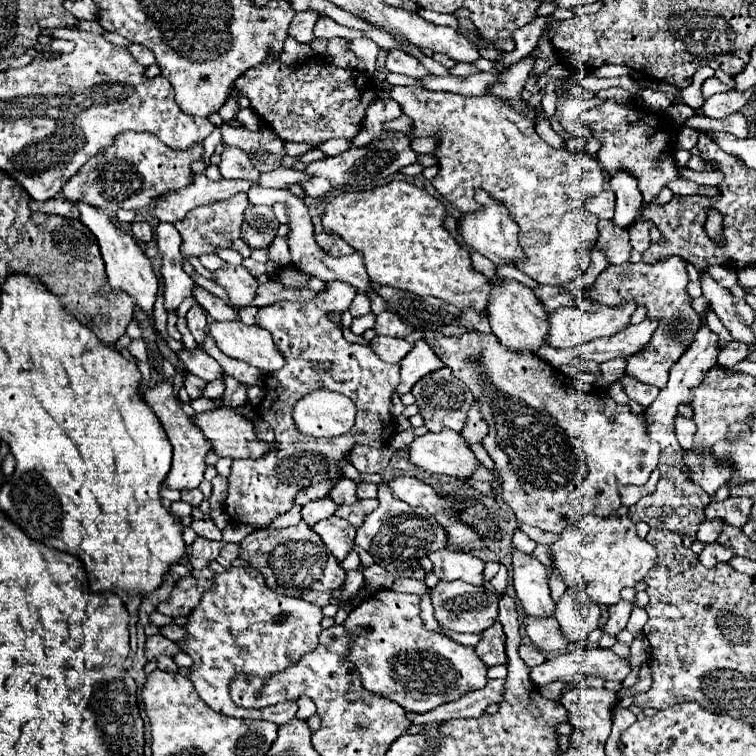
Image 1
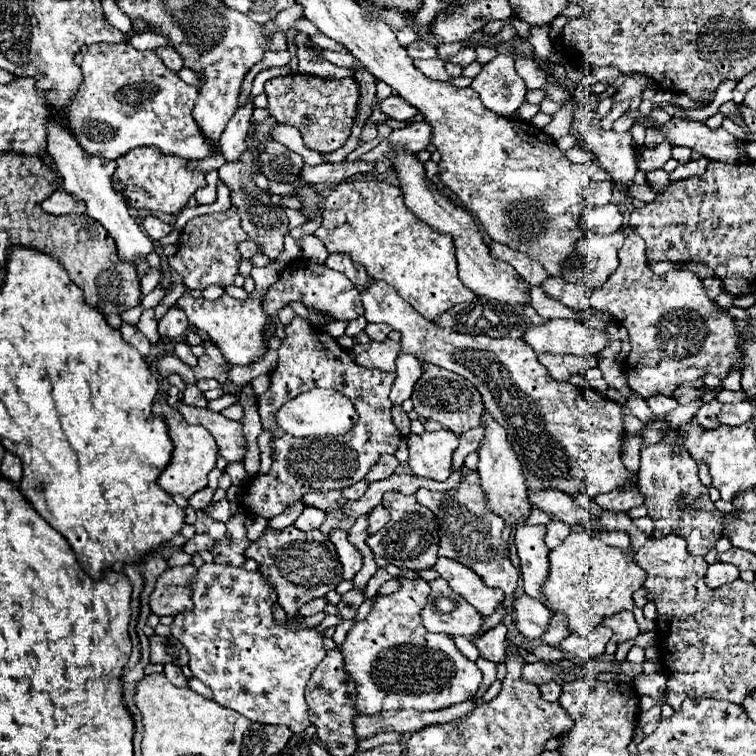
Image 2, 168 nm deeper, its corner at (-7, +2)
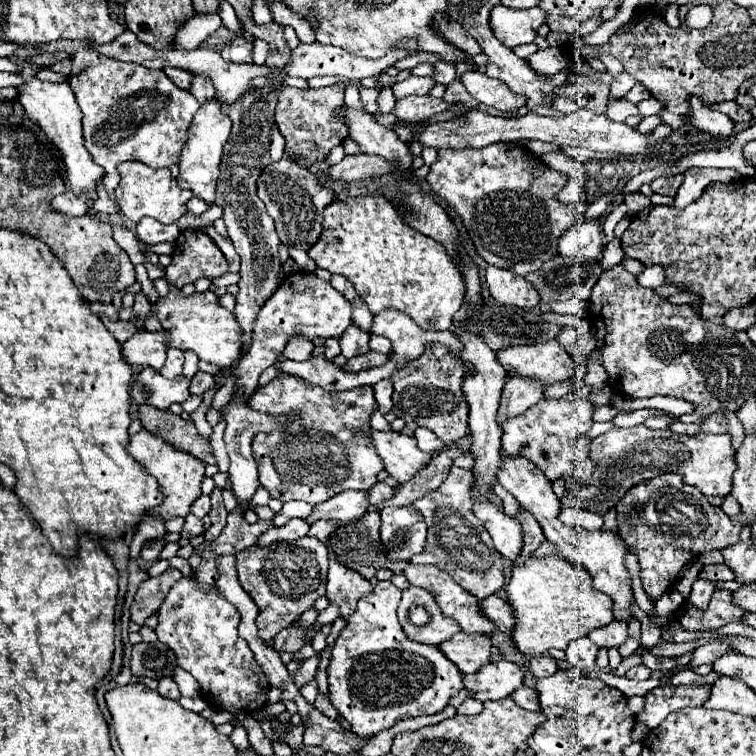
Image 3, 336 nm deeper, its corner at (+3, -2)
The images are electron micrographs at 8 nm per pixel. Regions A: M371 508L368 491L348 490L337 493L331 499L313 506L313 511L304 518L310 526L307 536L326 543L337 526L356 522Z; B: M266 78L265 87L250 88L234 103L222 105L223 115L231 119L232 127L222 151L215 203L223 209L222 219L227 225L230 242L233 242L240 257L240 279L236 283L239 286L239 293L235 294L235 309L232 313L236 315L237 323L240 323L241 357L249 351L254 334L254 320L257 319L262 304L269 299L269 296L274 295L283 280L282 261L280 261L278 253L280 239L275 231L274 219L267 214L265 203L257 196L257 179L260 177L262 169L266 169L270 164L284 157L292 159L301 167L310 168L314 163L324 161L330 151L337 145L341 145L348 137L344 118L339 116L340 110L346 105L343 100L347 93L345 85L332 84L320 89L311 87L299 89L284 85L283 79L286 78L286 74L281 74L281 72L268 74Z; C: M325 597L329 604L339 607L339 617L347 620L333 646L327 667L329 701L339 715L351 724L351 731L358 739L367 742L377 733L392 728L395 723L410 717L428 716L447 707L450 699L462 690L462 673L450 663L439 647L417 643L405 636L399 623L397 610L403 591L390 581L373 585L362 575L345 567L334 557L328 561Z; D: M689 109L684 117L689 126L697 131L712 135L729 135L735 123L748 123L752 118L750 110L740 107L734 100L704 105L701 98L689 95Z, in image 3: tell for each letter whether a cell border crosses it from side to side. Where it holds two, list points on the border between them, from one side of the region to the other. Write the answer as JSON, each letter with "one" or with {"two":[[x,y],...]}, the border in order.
{"A":{"two":[[340,523],[336,520],[319,519],[310,526]]},"B":{"two":[[283,85],[276,90],[277,101],[273,115],[278,131],[285,142],[285,156]]},"C":{"two":[[373,589],[356,603],[354,610],[346,619]]},"D":{"two":[[708,105],[711,109],[726,114],[734,123]]}}

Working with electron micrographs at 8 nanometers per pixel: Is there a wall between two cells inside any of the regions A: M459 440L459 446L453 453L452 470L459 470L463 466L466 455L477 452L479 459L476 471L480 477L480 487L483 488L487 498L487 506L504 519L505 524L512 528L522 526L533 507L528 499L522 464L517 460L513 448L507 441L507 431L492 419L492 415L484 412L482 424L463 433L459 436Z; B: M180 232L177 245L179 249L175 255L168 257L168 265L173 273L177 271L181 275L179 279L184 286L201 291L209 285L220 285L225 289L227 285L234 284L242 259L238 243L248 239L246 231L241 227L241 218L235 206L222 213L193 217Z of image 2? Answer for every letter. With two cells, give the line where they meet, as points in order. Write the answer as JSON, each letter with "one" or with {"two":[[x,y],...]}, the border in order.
{"A":{"two":[[483,424],[482,441],[475,451]]},"B":"one"}

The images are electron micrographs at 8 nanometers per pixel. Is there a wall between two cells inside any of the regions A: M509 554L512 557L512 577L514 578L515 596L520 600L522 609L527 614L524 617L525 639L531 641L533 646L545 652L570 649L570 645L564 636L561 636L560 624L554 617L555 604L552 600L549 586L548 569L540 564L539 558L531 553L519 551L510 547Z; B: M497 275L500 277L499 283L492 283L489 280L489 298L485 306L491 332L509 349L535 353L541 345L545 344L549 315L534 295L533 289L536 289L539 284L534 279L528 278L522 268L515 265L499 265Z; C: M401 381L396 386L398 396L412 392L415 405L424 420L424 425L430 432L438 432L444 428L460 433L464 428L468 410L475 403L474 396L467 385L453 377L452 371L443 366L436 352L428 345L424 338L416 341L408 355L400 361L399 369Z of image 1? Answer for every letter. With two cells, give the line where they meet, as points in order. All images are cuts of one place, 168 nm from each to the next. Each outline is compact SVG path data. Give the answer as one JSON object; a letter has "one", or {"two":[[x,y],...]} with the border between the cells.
{"A":{"two":[[527,614],[529,613],[537,617],[553,616]]},"B":{"two":[[500,278],[518,280],[532,290]]},"C":{"two":[[443,366],[431,370],[422,376],[411,387],[411,390]]}}

